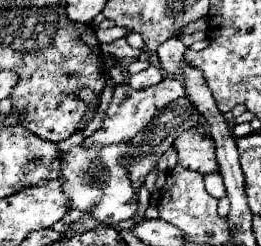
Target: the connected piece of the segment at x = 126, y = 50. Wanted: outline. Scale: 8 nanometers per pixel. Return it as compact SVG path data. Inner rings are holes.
M120 38L120 40L116 40L116 42L112 42L112 44L102 44L102 52L104 54L112 54L114 58L128 58L128 56L140 56L140 48L132 48L128 42L126 42L126 38Z

